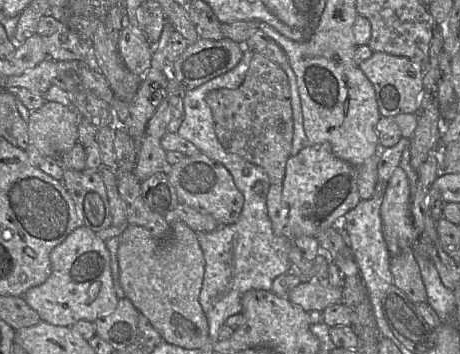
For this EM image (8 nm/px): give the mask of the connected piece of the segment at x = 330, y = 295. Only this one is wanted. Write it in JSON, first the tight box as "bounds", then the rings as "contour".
{"bounds":[286,281,342,312],"contour":[[[303,281],[289,290],[286,297],[306,312],[322,312],[328,306],[342,302],[342,290],[328,285],[326,281]]]}

